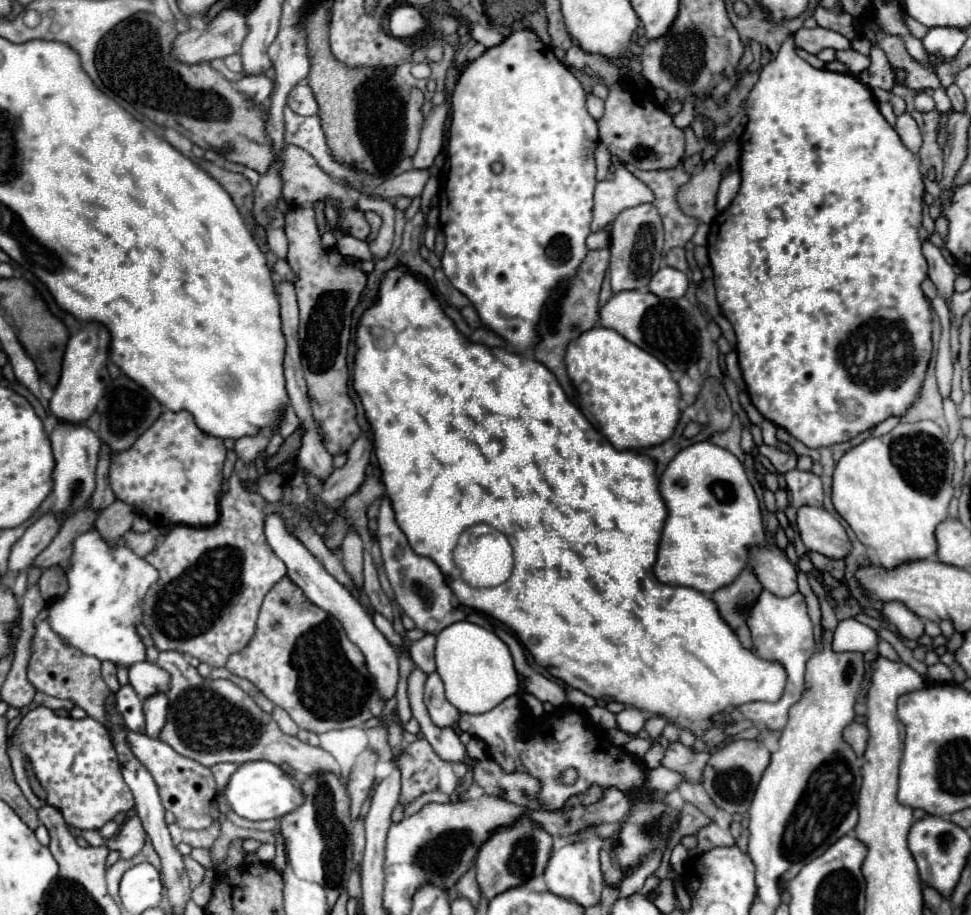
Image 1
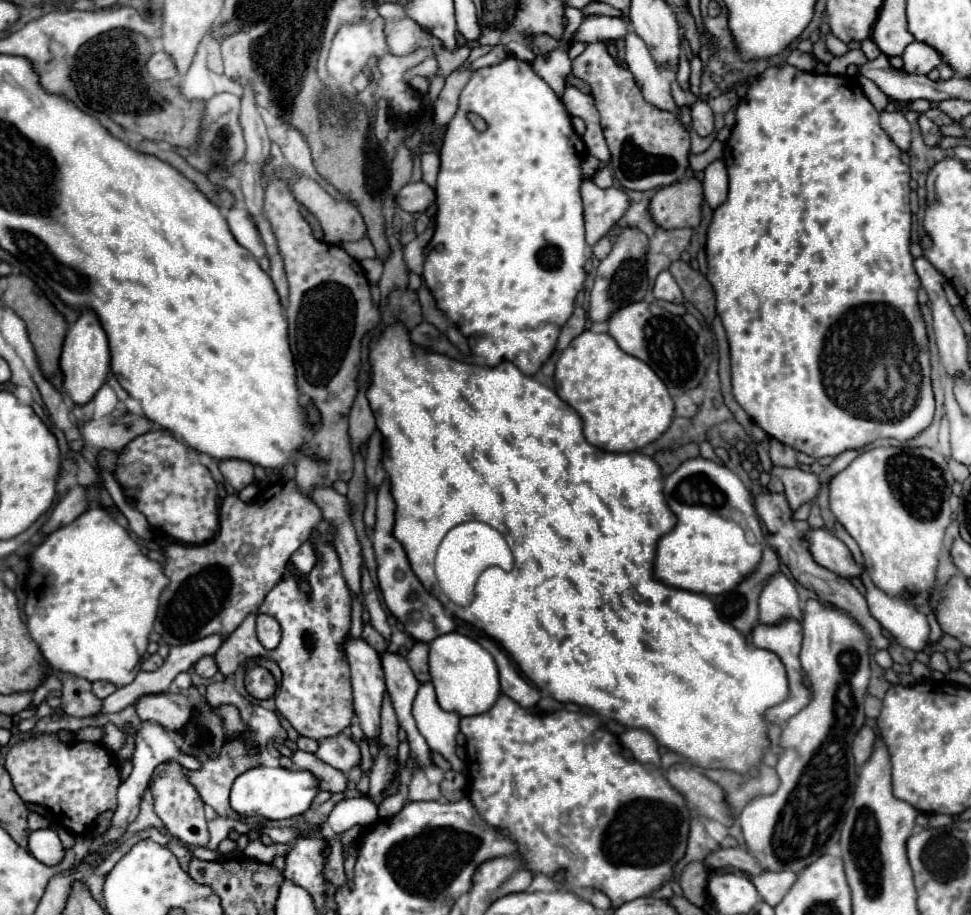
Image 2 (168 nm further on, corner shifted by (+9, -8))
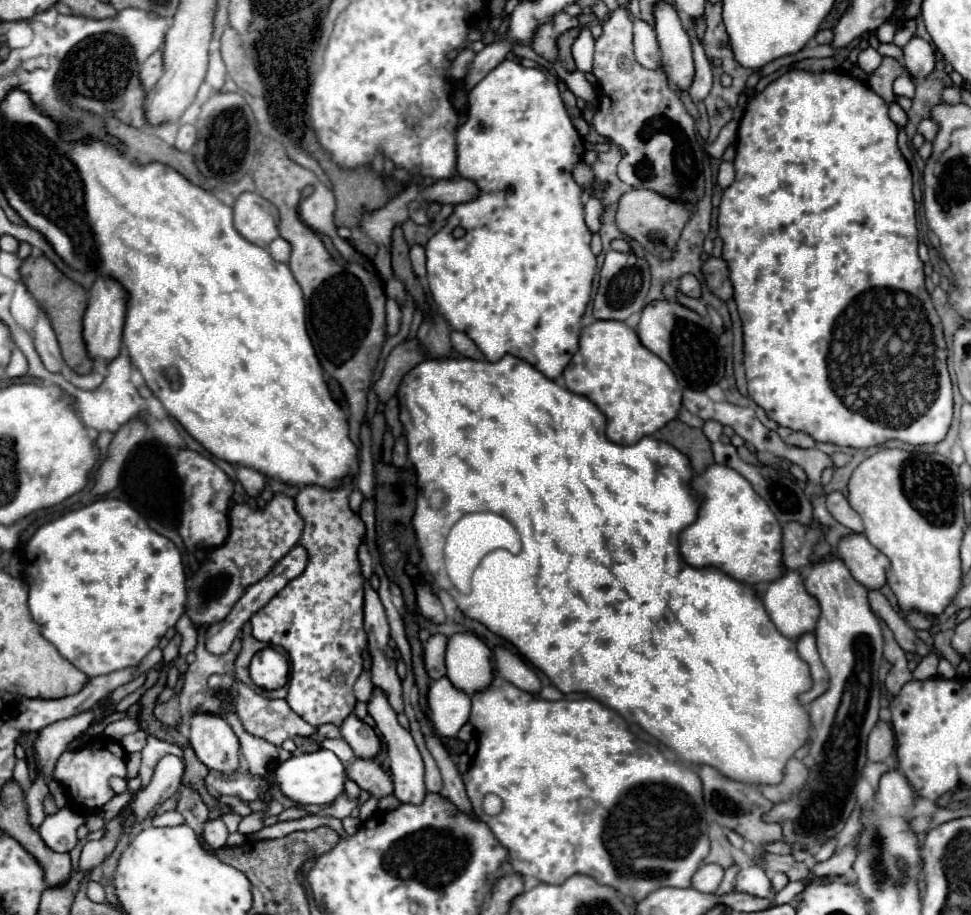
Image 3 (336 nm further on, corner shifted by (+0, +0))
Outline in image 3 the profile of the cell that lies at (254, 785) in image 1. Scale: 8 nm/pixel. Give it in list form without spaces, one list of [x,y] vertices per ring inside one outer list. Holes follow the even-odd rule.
[[[318,750],[312,754],[298,754],[274,768],[274,780],[278,782],[280,792],[292,802],[306,804],[330,804],[344,792],[344,766],[330,750]]]

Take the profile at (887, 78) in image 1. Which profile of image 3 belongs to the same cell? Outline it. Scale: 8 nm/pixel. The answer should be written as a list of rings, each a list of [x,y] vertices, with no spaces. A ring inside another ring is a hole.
[[[884,22],[884,24],[876,30],[876,36],[878,36],[880,42],[892,42],[894,32],[896,32],[896,24],[894,24],[894,22]]]

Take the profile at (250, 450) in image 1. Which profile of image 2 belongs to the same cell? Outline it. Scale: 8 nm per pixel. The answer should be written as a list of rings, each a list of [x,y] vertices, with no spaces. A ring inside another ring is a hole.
[[[223,460],[219,462],[219,470],[223,478],[237,490],[241,492],[245,486],[253,482],[253,466],[243,460]]]

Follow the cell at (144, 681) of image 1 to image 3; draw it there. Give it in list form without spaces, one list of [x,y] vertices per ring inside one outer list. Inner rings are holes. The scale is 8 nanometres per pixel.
[[[192,712],[188,728],[192,748],[206,768],[226,774],[238,768],[238,738],[220,714]]]

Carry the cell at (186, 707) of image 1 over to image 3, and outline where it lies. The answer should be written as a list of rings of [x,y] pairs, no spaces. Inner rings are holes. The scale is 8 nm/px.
[[[358,758],[354,762],[350,762],[346,766],[346,776],[350,780],[354,780],[362,790],[370,792],[374,798],[382,798],[392,794],[394,786],[392,786],[392,778],[388,772],[382,770],[382,766],[378,766],[372,760],[364,760]]]

